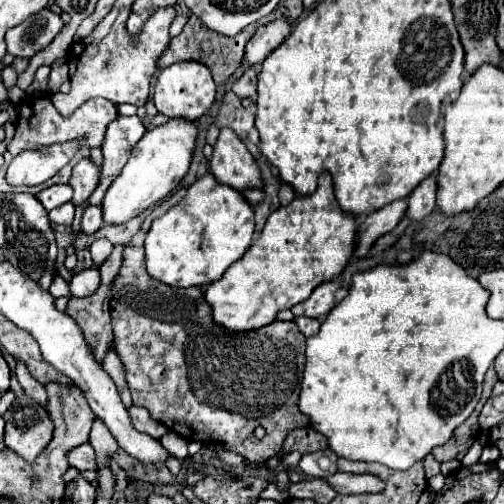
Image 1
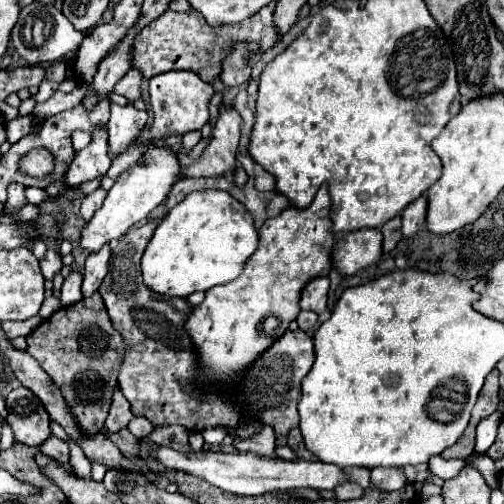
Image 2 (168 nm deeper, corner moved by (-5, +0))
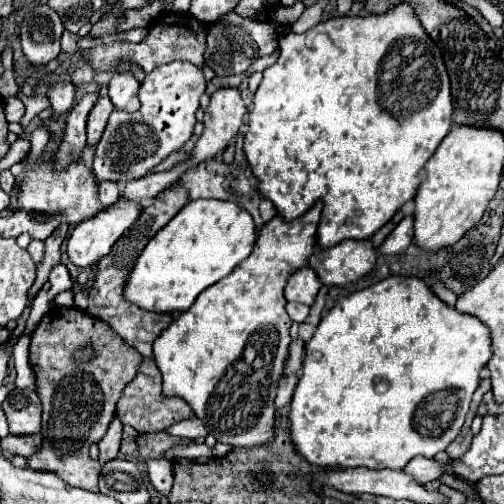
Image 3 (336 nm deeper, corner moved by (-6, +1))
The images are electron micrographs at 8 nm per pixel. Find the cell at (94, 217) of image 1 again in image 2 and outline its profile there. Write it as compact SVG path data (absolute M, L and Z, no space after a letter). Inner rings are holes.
M94 190L92 194L88 194L84 200L82 200L82 208L80 208L80 214L82 214L82 218L86 220L86 222L90 222L90 218L94 216L94 212L102 206L102 202L104 202L104 196L106 196L106 192L104 190Z

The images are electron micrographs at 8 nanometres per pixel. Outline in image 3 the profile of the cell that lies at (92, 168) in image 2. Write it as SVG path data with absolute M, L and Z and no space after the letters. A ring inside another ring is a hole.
M99 95L99 99L95 101L95 105L93 105L93 109L91 109L89 117L87 117L87 141L91 145L95 145L95 141L99 141L99 137L101 137L113 109L115 107L113 107L111 99L107 95L105 97Z

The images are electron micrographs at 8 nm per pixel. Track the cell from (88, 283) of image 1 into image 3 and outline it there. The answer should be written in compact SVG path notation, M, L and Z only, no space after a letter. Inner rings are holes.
M61 263L51 269L51 273L49 273L49 283L51 283L51 289L49 289L49 291L51 291L53 295L57 295L57 293L73 287L73 281L71 281L71 275L69 275L67 267L61 265Z

